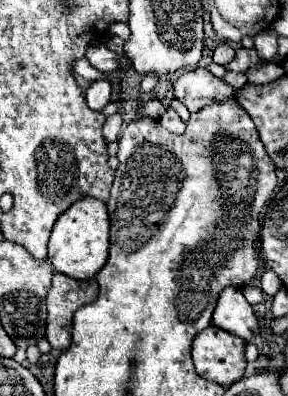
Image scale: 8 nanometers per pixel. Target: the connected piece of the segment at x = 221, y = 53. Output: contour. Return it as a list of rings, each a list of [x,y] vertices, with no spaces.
[[[220,43],[216,49],[214,49],[214,63],[218,65],[228,65],[232,59],[234,59],[234,53],[236,53],[236,47],[232,43]]]

